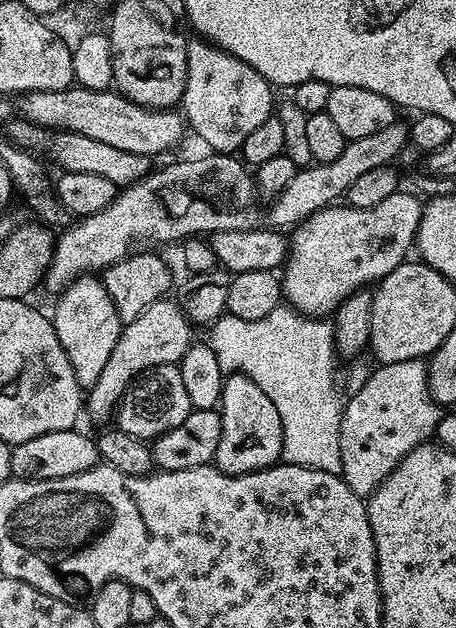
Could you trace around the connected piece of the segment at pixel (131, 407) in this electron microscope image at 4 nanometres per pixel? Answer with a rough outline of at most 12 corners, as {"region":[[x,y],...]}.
{"region":[[179,365],[132,379],[114,422],[155,440],[192,409]]}

